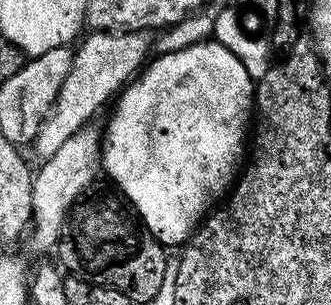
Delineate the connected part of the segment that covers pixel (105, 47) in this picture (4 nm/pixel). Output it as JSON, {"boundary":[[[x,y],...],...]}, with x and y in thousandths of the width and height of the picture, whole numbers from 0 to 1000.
{"boundary":[[[278,102],[269,111],[266,125],[257,118],[227,151],[211,246],[199,246],[199,272],[187,272],[187,298],[175,298],[175,325],[160,338],[145,387],[109,430],[103,492],[109,489],[112,518],[163,508],[163,495],[175,495],[175,482],[187,482],[211,443],[257,420],[275,400],[266,393],[314,341],[323,348],[450,197],[453,121],[444,105]]]}

